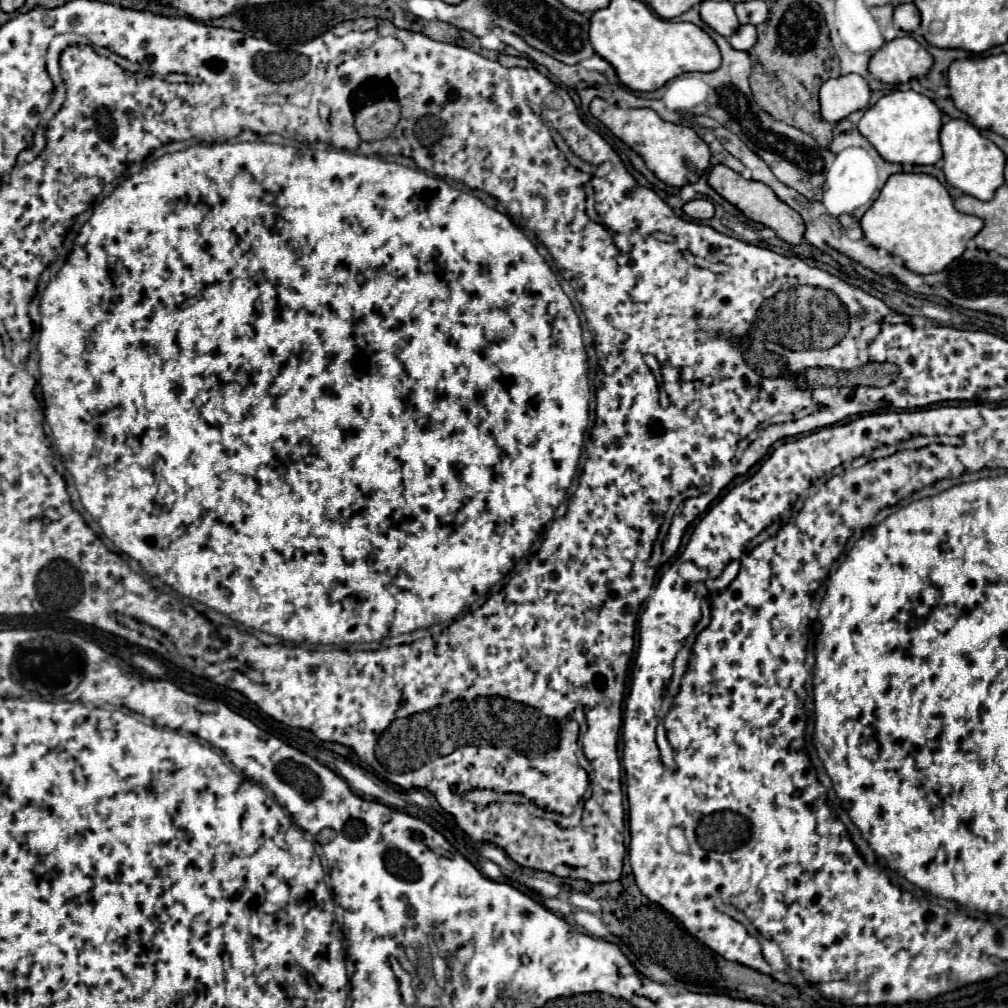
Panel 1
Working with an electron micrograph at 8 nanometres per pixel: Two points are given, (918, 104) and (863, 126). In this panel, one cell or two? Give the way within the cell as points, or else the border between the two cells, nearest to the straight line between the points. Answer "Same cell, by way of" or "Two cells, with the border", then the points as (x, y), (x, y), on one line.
Same cell, by way of (889, 110)

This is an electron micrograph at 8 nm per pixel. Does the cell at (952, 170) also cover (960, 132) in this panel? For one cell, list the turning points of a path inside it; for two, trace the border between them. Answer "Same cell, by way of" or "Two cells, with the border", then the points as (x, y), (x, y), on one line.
Same cell, by way of (955, 171), (966, 144)

